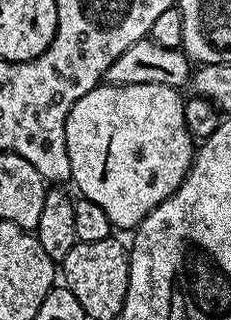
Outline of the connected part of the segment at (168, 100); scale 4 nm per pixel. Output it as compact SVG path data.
M100 84L73 104L65 120L71 182L82 197L93 200L105 211L116 231L131 232L141 225L145 216L183 183L195 159L197 142L185 124L185 98L179 94L182 93L176 87L165 84Z

